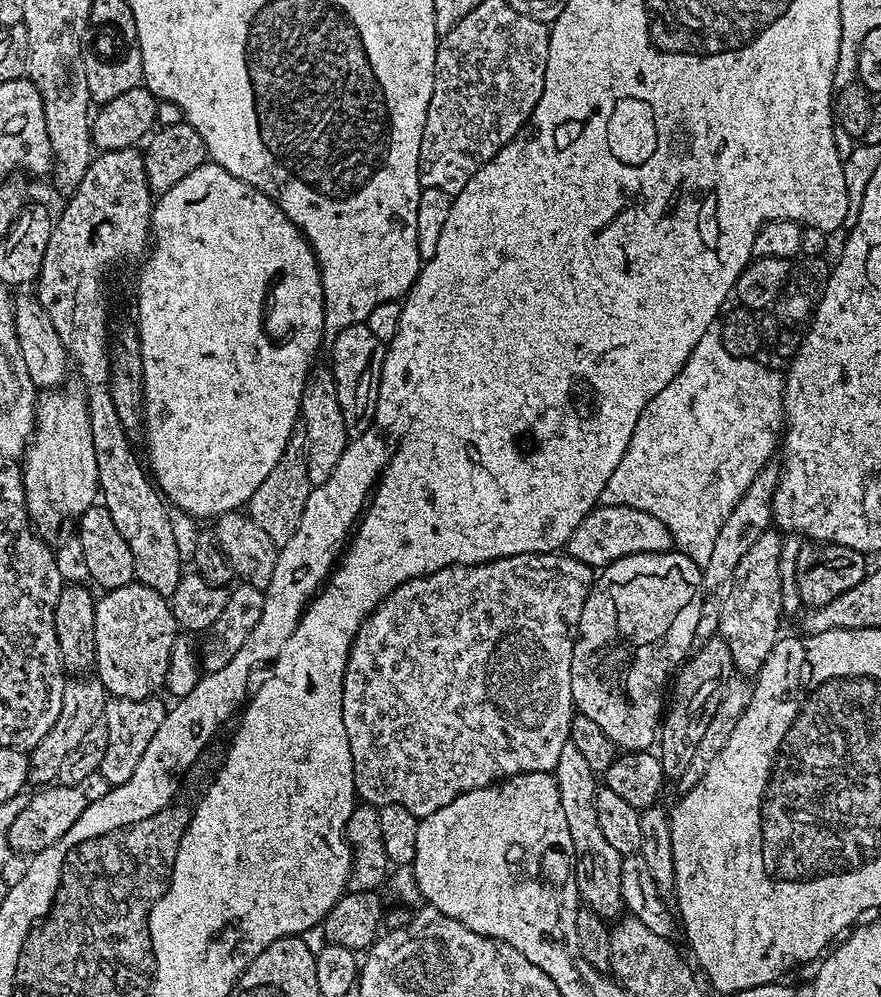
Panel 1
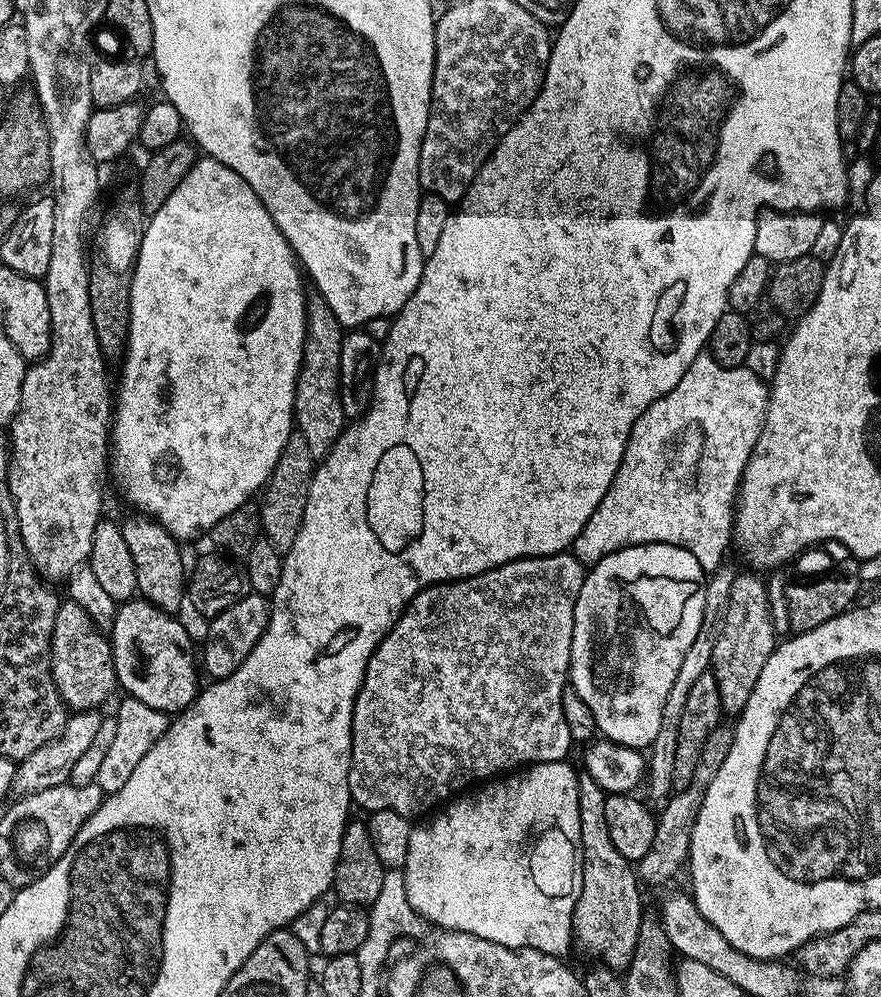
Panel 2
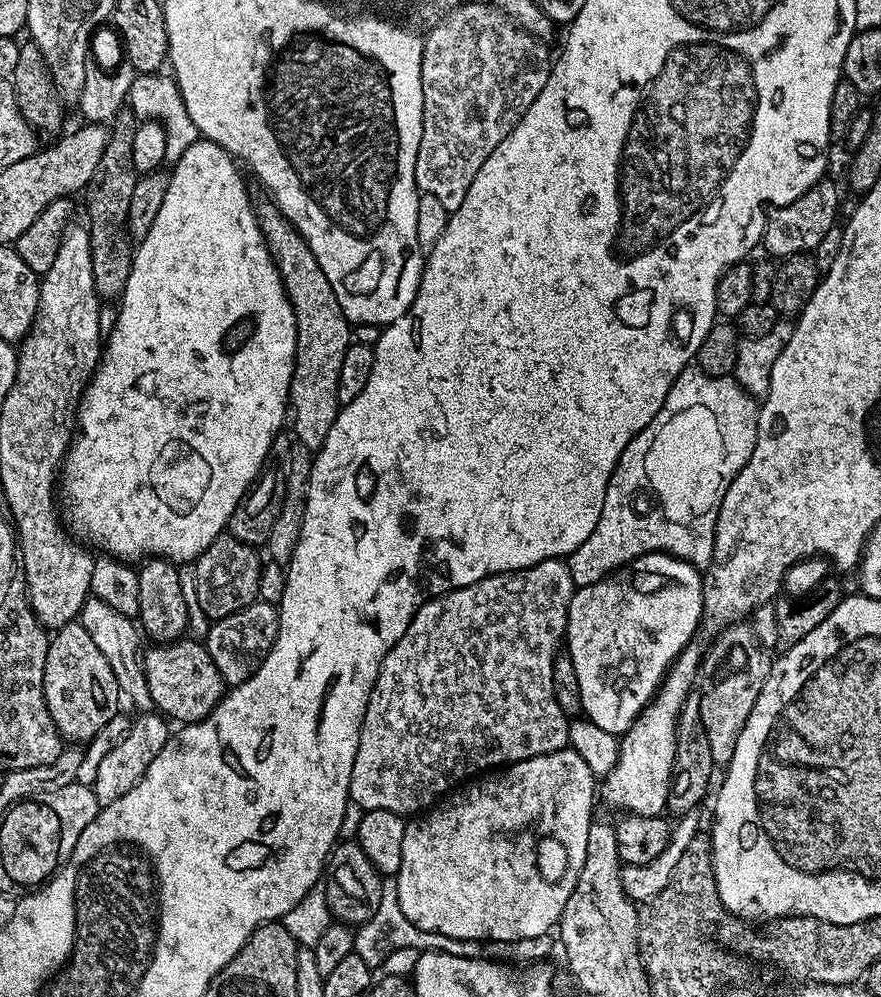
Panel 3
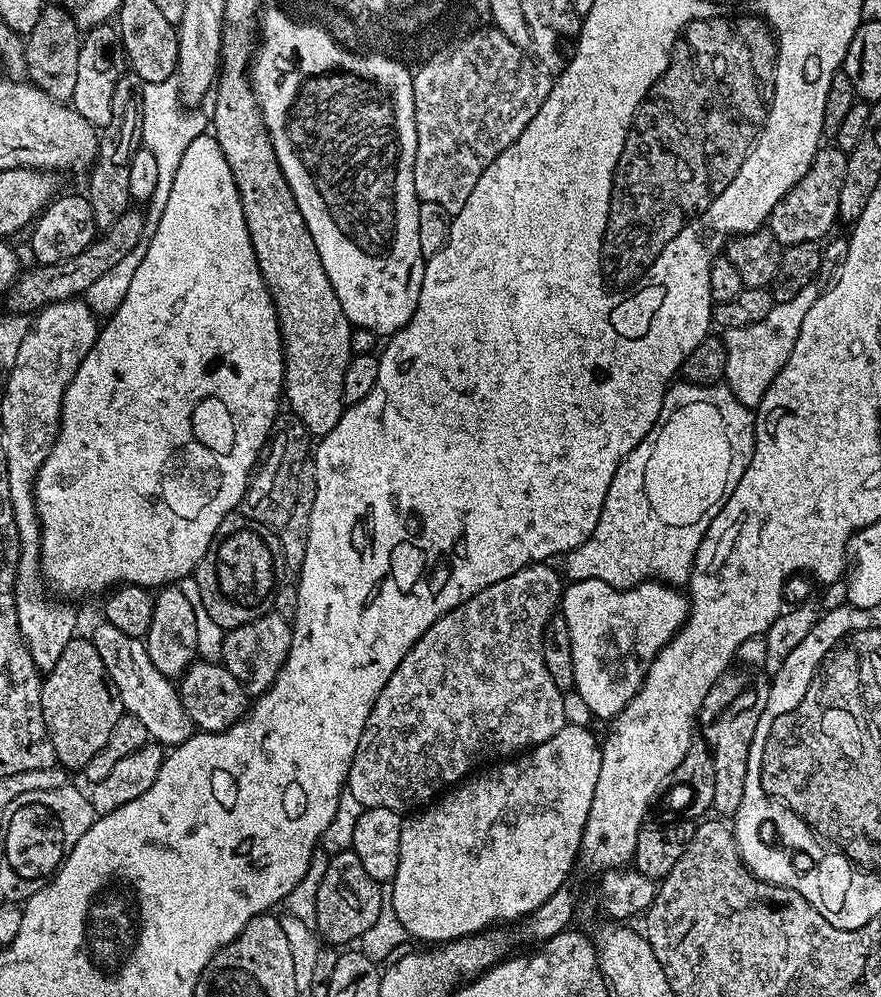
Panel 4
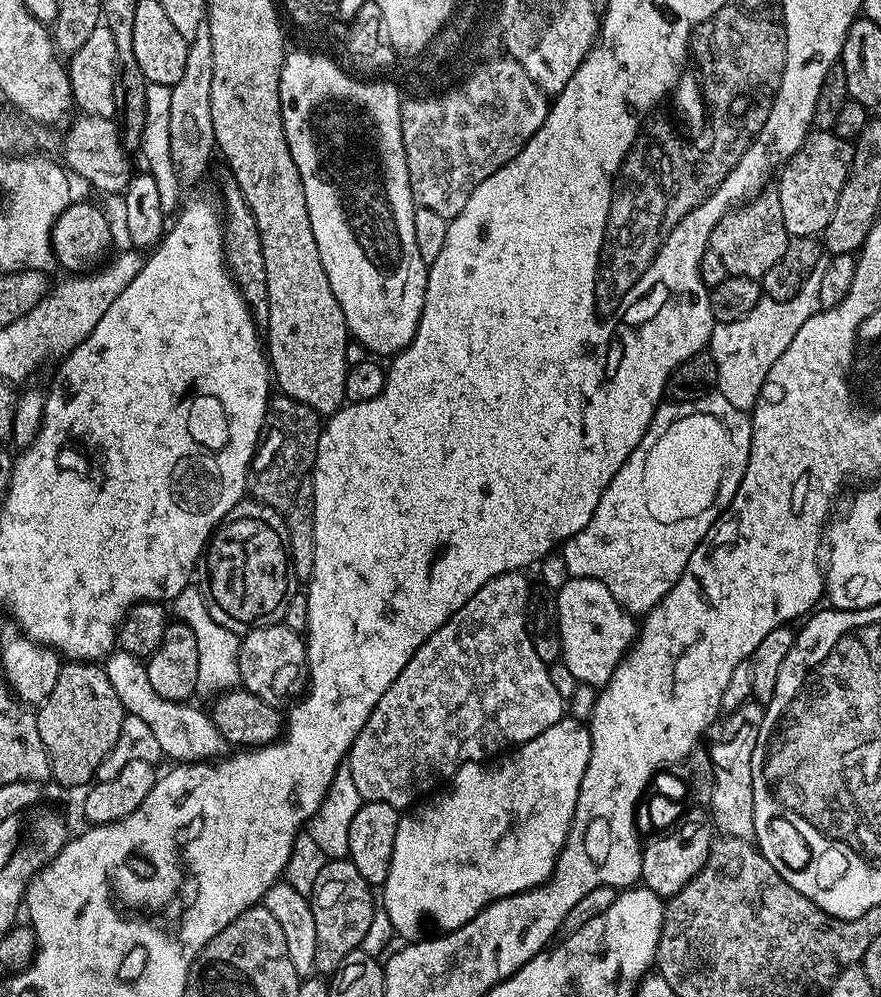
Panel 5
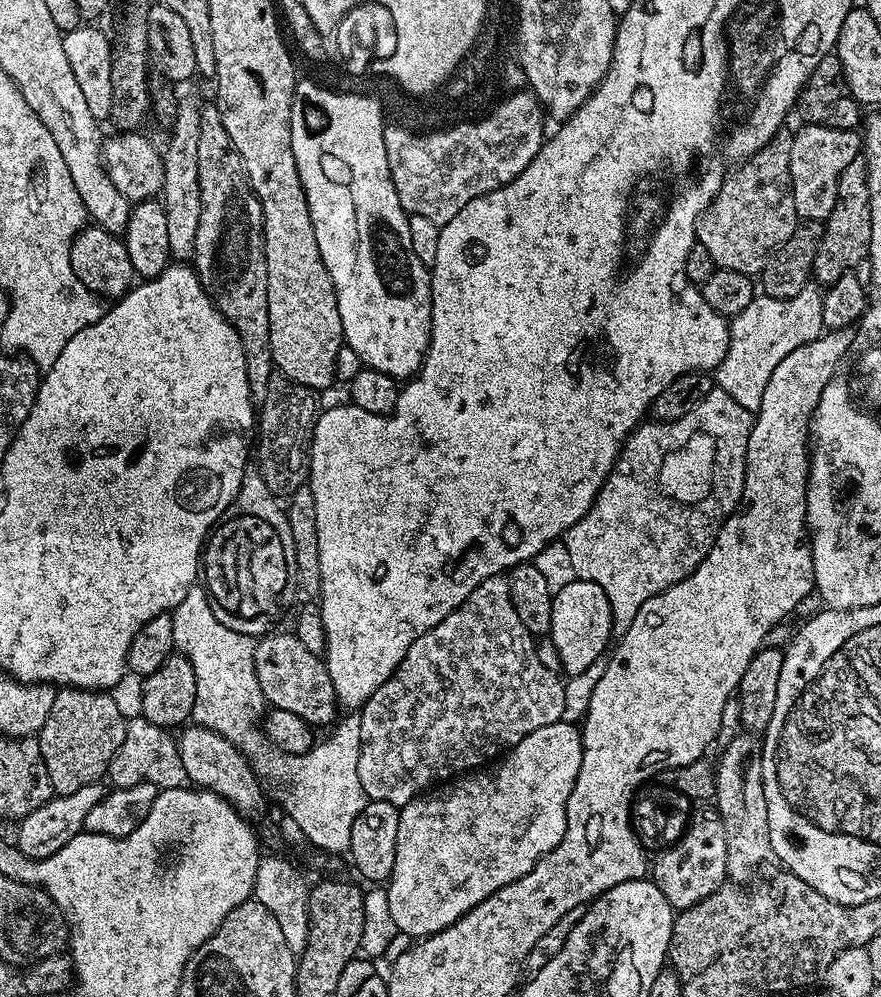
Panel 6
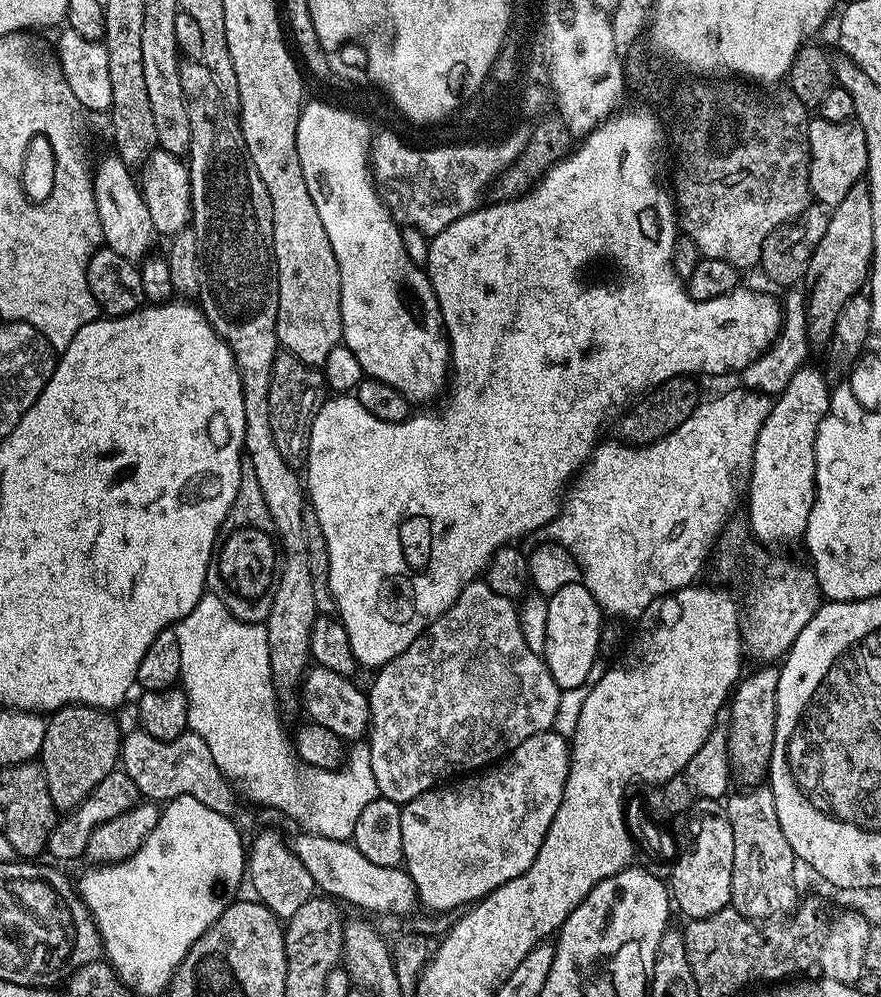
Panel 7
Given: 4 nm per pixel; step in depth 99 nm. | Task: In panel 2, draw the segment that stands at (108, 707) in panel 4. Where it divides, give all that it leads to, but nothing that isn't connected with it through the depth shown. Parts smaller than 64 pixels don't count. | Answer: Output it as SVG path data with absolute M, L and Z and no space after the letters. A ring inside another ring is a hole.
M69 599L61 603L54 618L52 677L65 705L77 712L99 709L99 704L118 688L109 637L96 625L94 618L82 610L82 606Z

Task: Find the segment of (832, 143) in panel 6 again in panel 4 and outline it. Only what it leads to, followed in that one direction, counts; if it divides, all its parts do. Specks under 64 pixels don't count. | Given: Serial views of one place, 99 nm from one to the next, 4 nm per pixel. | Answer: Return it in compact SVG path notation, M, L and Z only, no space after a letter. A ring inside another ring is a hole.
M821 146L817 150L806 174L802 174L799 182L781 198L780 204L774 206L766 221L767 231L774 234L781 246L820 242L833 231L831 228L838 224L838 193L842 190L842 178L846 178L847 161L847 155L841 148Z

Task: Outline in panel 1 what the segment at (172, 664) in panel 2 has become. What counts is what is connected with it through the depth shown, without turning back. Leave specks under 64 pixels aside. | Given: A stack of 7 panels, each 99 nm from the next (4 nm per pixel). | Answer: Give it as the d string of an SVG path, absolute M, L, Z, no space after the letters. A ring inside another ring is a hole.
M133 582L109 588L96 601L94 614L95 675L104 683L109 697L146 700L165 687L171 650L178 635L178 625L171 603L150 586Z

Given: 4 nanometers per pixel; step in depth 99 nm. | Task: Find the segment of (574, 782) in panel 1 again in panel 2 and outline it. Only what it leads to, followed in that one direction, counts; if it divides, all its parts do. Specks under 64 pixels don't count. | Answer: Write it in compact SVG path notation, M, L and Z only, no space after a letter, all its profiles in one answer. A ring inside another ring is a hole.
M587 774L581 775L578 782L578 818L582 826L582 894L578 894L572 915L574 944L577 949L589 952L593 961L624 970L636 953L640 922L646 916L640 905L641 885L630 861L614 850L614 841L606 826L606 794Z

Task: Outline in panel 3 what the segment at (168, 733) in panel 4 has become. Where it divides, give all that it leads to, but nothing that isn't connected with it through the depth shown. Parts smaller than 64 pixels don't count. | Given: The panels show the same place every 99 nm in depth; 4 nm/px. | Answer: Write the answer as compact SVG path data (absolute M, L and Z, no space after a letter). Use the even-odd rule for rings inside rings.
M89 595L82 606L78 622L82 626L86 626L90 638L98 645L98 650L102 650L102 654L106 654L106 662L110 662L110 670L114 670L114 678L118 682L123 697L132 702L136 708L135 711L151 711L154 705L150 698L150 690L146 686L142 647L140 648L142 636L133 617L118 614L118 610L106 606L106 602L102 602L94 595Z

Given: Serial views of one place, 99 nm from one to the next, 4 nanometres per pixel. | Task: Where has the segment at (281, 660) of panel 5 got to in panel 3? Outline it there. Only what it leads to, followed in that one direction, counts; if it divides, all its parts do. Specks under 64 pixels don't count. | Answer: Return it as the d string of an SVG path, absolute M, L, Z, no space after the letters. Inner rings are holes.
M257 600L226 618L213 621L204 637L204 645L214 666L222 674L225 685L236 687L256 672L272 648L280 629L279 609L270 603Z

